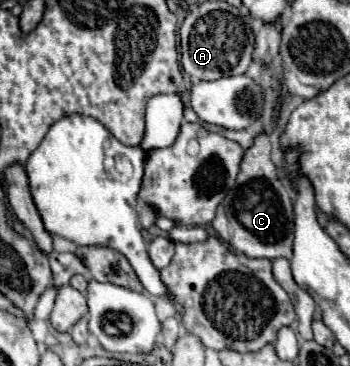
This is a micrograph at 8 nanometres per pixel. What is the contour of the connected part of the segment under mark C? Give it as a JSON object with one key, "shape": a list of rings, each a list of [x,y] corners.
{"shape":[[[265,133],[255,139],[255,145],[245,151],[237,185],[227,193],[225,201],[217,207],[217,217],[213,219],[213,229],[219,237],[233,249],[247,257],[265,259],[291,259],[293,255],[293,191],[277,177],[277,167],[269,159],[271,143]]]}

